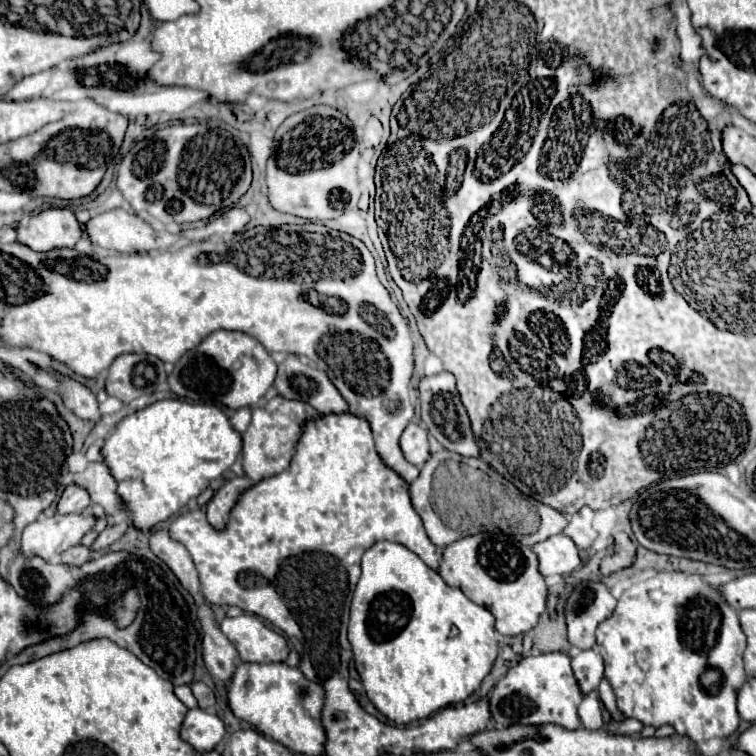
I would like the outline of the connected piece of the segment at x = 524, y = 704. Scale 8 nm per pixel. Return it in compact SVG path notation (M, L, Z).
M544 653L536 657L524 657L490 691L490 713L498 727L506 725L546 725L554 723L564 729L580 729L578 703L584 693L572 673L570 657L564 653Z

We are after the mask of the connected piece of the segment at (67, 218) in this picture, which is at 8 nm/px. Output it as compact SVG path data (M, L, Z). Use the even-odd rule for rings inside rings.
M50 207L32 215L26 225L16 227L18 243L34 251L50 251L54 247L74 247L82 229L70 209Z

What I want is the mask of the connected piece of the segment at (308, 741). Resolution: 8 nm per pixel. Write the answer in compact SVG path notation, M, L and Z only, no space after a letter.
M236 659L236 671L228 683L228 705L238 719L252 723L262 735L272 737L290 751L322 753L326 739L320 725L324 691L318 683L308 681L300 669L292 669L286 663L246 663Z

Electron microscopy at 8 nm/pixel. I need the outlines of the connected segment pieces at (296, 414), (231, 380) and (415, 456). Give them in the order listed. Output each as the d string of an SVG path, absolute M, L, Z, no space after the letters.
M272 397L264 407L256 407L252 411L252 423L242 435L242 467L246 477L252 483L258 483L266 477L282 473L294 455L296 441L300 437L300 427L304 419L318 417L320 413L298 399L286 399L286 397Z
M214 331L196 349L188 351L168 377L170 389L184 399L196 403L208 403L208 397L216 405L228 409L254 407L270 389L276 377L276 363L270 353L250 335L240 331Z
M410 423L400 439L400 447L404 457L416 465L422 467L430 459L430 445L428 445L428 431L422 429L416 423Z

